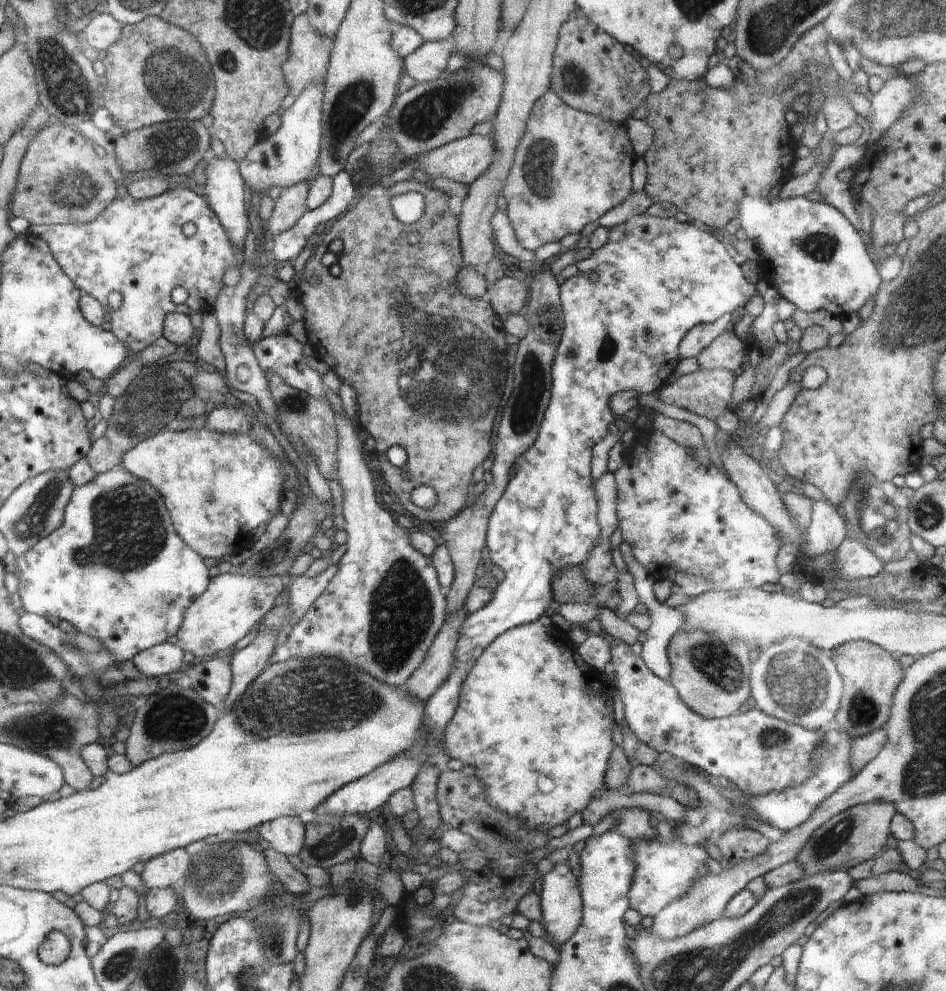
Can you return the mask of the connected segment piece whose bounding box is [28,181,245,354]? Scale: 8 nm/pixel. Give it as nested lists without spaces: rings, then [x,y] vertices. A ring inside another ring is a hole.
[[[175,181],[172,190],[164,195],[150,199],[138,199],[129,195],[118,198],[106,211],[103,211],[90,223],[67,223],[66,225],[31,225],[28,230],[40,236],[51,245],[52,253],[63,266],[64,271],[85,293],[89,293],[112,314],[112,331],[127,342],[132,353],[144,353],[154,342],[165,336],[168,316],[172,313],[214,311],[218,294],[224,286],[226,268],[242,268],[245,262],[243,253],[236,253],[227,229],[218,217],[206,196],[196,194],[196,190],[182,188]],[[194,223],[198,231],[193,236],[186,236],[186,224]],[[183,286],[189,292],[189,298],[183,305],[178,305],[172,298],[174,288]],[[118,292],[123,297],[122,306],[116,310],[110,308],[112,294]]]

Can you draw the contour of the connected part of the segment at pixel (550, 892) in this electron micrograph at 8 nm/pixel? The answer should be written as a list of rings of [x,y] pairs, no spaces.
[[[568,860],[564,864],[554,866],[543,880],[540,895],[542,909],[540,924],[543,925],[550,938],[554,938],[560,944],[567,943],[582,922],[583,895],[580,892],[580,880],[573,874]]]

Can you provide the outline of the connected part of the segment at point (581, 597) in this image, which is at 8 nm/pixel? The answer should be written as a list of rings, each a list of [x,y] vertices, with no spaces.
[[[564,566],[556,570],[556,576],[552,578],[552,599],[562,604],[564,602],[576,602],[576,604],[591,604],[590,598],[594,596],[594,586],[586,578],[584,570],[579,566]]]

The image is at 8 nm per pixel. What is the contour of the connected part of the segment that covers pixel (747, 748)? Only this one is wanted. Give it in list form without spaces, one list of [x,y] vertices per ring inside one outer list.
[[[616,642],[611,647],[611,656],[609,667],[614,671],[611,689],[620,692],[629,729],[637,740],[656,752],[668,752],[706,774],[725,779],[748,800],[794,788],[812,776],[812,752],[824,740],[825,732],[778,720],[758,709],[745,709],[719,719],[700,716],[683,702],[675,685],[656,676],[641,656],[632,653],[630,645]]]

